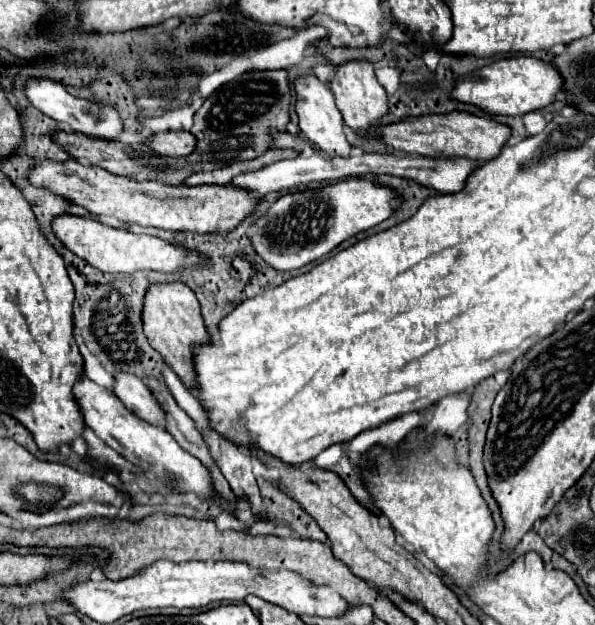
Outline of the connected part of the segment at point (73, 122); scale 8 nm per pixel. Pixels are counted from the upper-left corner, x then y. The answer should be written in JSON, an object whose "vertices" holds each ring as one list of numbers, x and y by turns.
{"vertices":[[30,80,28,86,26,86,26,96,30,98,32,106,42,110,52,120,70,126,70,130,74,130,78,134,86,134,90,138,100,138,100,140,118,140,120,134,122,134,124,126,122,126,120,114,116,112,114,106,96,104,96,102,90,102,90,100,76,98,58,82,52,82,52,80]]}

